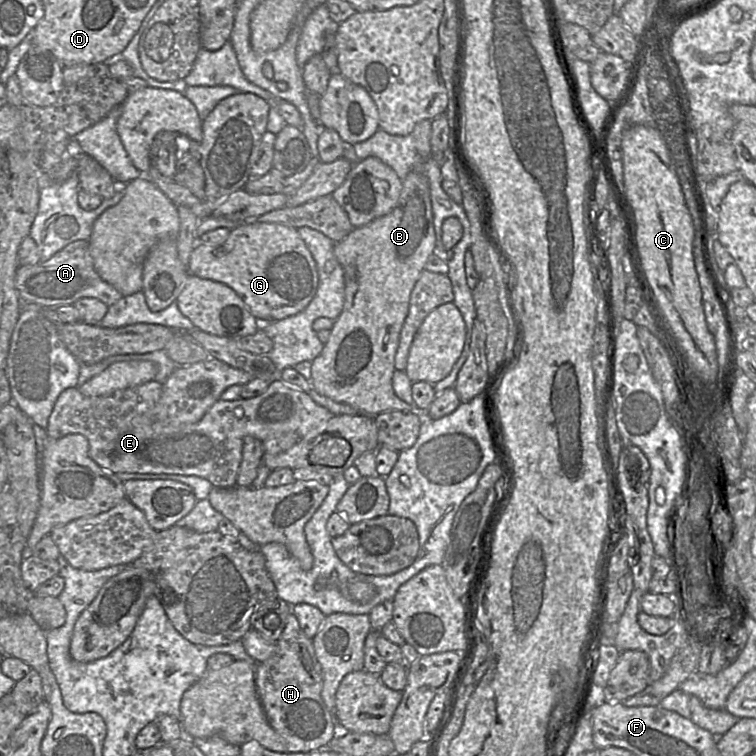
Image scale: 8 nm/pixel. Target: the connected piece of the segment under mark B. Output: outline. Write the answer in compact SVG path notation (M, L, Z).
M410 172L402 180L397 205L391 212L364 226L354 228L343 240L335 243L333 253L344 271L345 300L342 312L333 322L322 352L311 361L310 383L319 394L335 402L347 404L356 412L371 417L386 411L419 414L425 412L396 396L392 387L392 376L400 331L409 310L410 295L435 247L430 185L428 178L420 172Z

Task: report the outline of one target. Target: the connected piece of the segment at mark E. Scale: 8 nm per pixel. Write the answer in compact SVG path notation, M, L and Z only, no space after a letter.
M277 378L257 397L233 401L219 399L198 422L165 427L163 432L154 432L151 427L152 409L158 403L162 391L163 383L155 380L103 396L86 396L77 387L68 388L55 402L46 428L47 436L59 439L68 434L82 434L88 439L91 459L113 473L194 475L207 479L214 487L231 488L237 485L245 436L253 436L264 442L286 432L296 432L300 439L312 440L324 432L328 421L333 417L328 409L318 405L308 393Z

